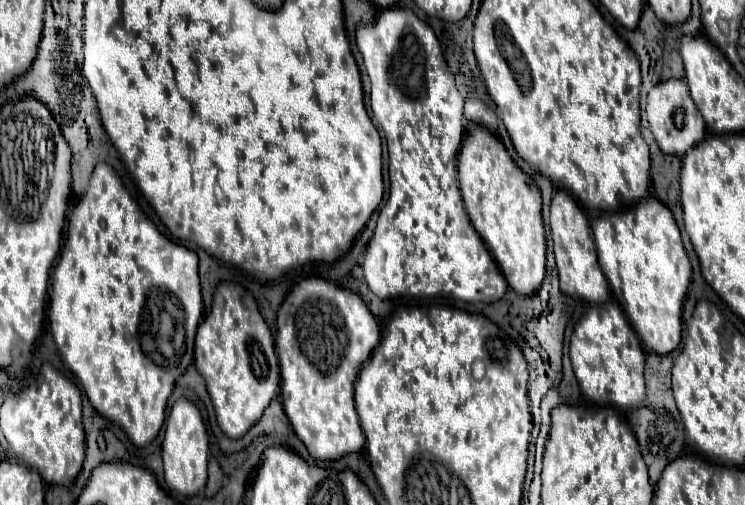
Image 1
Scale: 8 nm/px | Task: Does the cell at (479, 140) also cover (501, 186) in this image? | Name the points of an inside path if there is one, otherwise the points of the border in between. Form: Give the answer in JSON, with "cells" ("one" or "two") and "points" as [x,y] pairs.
{"cells":"one","points":[[494,149],[497,168]]}

